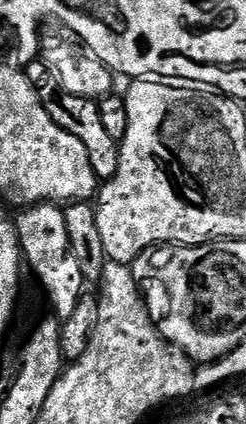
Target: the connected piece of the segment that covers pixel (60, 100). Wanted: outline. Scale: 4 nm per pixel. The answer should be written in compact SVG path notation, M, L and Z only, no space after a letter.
M35 59L25 65L25 72L31 82L37 86L41 103L45 107L45 111L49 111L53 123L57 123L65 131L77 135L77 139L81 139L81 143L85 143L85 151L89 151L89 163L93 163L93 171L100 182L108 181L110 177L117 175L119 142L115 141L113 135L109 135L109 131L105 131L105 127L101 124L101 111L98 104L92 98L73 95L62 89L58 81L52 78L42 59Z

